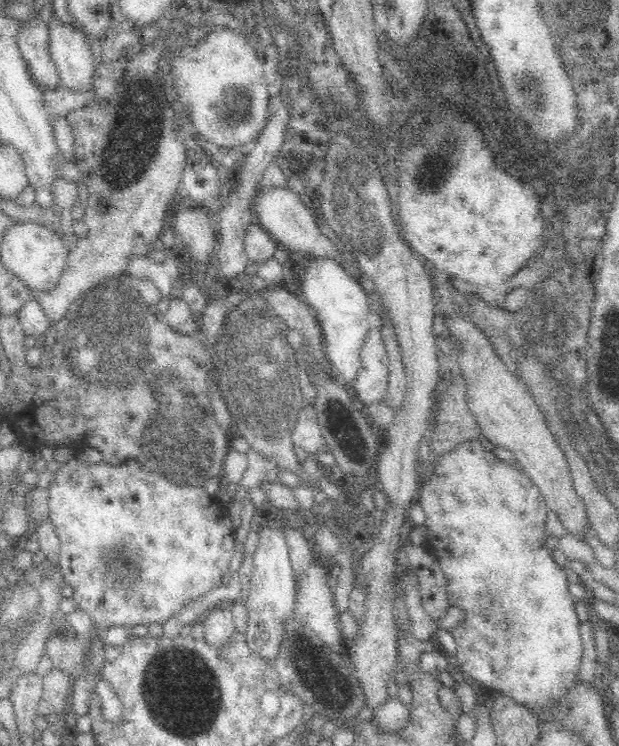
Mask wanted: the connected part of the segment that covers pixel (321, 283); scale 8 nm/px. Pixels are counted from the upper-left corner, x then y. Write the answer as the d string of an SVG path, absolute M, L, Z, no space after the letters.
M317 257L300 259L294 262L296 278L302 289L300 300L308 304L322 325L325 351L331 364L332 377L351 393L360 370L360 348L368 334L368 295L355 276L350 275L336 259Z

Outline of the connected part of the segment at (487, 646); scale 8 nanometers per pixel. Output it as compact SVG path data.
M462 440L450 452L444 452L444 454L432 458L431 465L427 467L419 481L416 502L422 507L425 516L423 524L425 539L422 546L426 548L427 553L430 553L436 559L442 573L444 573L448 608L458 607L464 612L462 626L451 632L457 646L451 660L456 663L465 678L476 688L485 690L491 695L509 696L516 703L534 708L536 712L546 713L548 711L550 713L553 710L551 707L557 702L557 698L564 696L576 680L576 672L579 670L583 654L583 642L581 641L581 628L579 627L581 622L578 620L575 609L577 599L569 592L569 580L565 570L556 563L552 550L545 545L545 540L548 537L546 536L546 522L550 512L546 499L519 464L506 464L498 459L484 440Z

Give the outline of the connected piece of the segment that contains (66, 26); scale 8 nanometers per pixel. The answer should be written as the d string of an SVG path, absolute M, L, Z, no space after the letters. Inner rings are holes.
M56 13L52 14L46 25L48 25L48 51L50 51L50 57L52 57L54 65L56 65L59 85L70 90L92 89L91 81L93 77L97 76L98 70L96 70L96 61L92 57L92 51L88 48L82 30L72 22L61 21Z

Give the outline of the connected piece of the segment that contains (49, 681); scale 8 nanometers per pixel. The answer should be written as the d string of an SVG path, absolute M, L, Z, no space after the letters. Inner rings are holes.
M52 667L43 676L43 695L37 707L37 715L46 717L47 714L63 712L69 694L72 692L73 676L59 668Z

